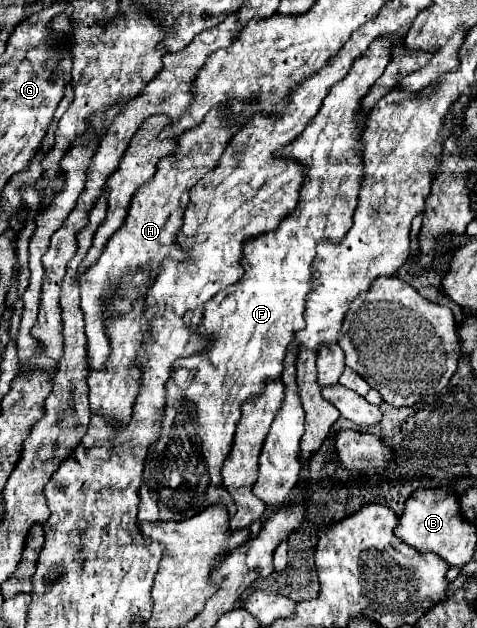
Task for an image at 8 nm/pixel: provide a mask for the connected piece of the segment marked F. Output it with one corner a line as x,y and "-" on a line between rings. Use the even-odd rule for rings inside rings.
402,30
402,34
394,34
394,38
390,36
382,36
382,38
376,38
370,46
368,46
368,54
366,56
360,56
358,60
354,60
354,66
350,68
350,72
346,74
346,78
342,78
338,84
334,84
328,92
328,96
324,98
318,114
312,118
312,122
306,126
306,130
288,146
280,148
276,152
276,156
284,156
284,158
292,158
300,164
304,164
308,168
306,172
306,178
302,180
302,190
300,190
300,198
298,198
298,206
278,224
276,230
272,232
266,232
266,234
260,234
258,238
250,238
246,244
244,244
244,250
242,250
242,268
244,268
244,276
234,284
234,286
228,286
224,288
222,292
218,292
208,304
206,304
206,310
204,310
204,320
202,324
198,326
196,332
200,332
206,340
208,340
208,348
196,356
190,356
190,358
180,358
174,368
186,368
190,374
188,374
188,380
186,380
186,386
176,386
174,382
168,382
168,396
166,396
166,414
164,414
164,424
162,424
162,434
160,434
160,440
150,448
148,452
148,458
146,458
146,470
144,470
144,486
140,490
140,512
138,512
138,520
176,520
176,508
174,510
168,510
168,502
176,502
176,500
182,500
182,498
200,498
200,500
214,500
214,502
220,502
222,500
222,494
220,494
220,480
218,480
218,470
222,468
222,462
226,460
226,456
230,454
230,448
232,448
232,440
234,440
234,432
236,432
236,424
240,420
240,406
244,404
244,400
248,400
250,396
258,396
262,394
264,390
264,384
266,384
266,378
278,378
282,374
282,362
284,362
284,356
286,356
286,348
288,344
294,340
294,334
298,330
302,330
304,326
304,306
306,306
306,298
312,290
312,260
314,260
314,254
316,254
316,244
322,242
322,240
330,240
330,242
340,242
346,232
350,230
352,226
352,216
354,216
354,210
356,210
356,202
358,202
358,190
360,190
360,182
362,182
362,144
360,144
360,136
362,136
362,130
364,130
364,116
360,114
360,108
362,108
362,100
364,96
370,92
370,86
374,86
374,82
382,76
384,68
388,66
390,62
390,54
392,54
392,48
394,44
392,42
402,42
404,40
404,34
406,30

